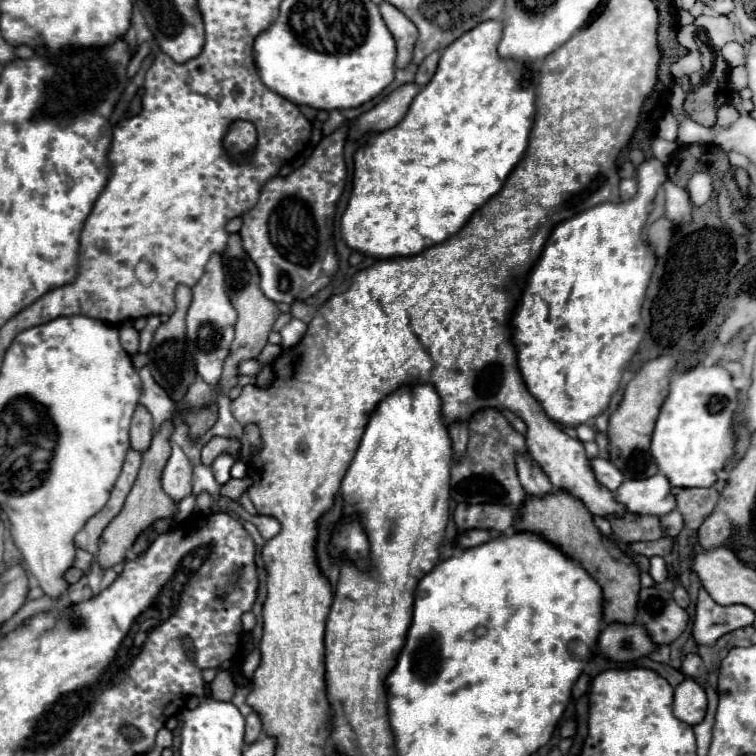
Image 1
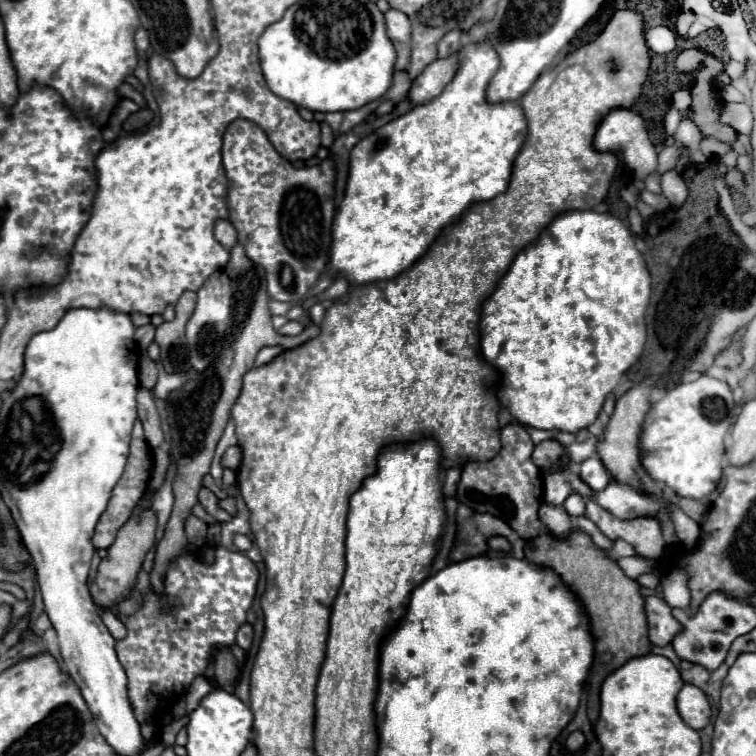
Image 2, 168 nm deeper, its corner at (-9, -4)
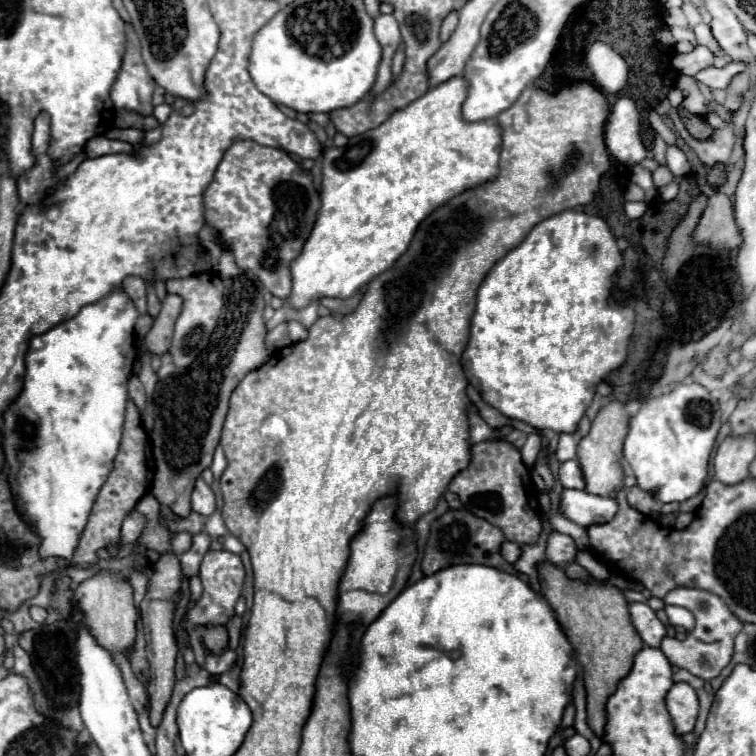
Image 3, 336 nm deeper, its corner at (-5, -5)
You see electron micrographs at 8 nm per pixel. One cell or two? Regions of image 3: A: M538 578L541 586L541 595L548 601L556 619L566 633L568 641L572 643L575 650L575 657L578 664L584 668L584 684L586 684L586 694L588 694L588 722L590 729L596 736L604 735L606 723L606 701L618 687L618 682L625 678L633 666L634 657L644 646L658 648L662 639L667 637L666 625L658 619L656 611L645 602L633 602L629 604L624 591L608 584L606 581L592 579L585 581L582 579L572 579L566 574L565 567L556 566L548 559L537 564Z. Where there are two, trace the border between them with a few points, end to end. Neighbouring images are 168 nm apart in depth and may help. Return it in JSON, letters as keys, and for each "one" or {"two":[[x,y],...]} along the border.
{"A":{"two":[[629,604],[631,622],[645,645]]}}

